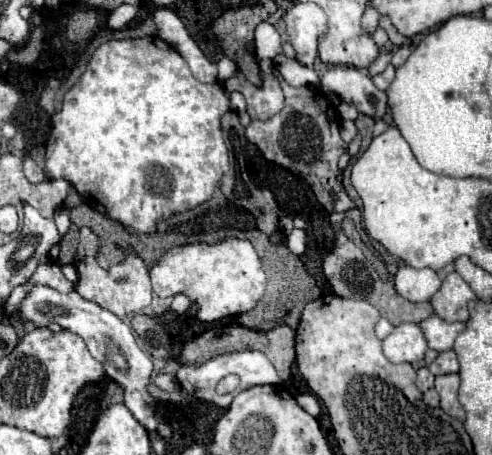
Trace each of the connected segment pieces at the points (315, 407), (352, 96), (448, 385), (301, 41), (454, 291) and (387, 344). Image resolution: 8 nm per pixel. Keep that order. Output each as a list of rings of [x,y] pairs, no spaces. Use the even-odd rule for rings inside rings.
[[[298,394],[296,396],[298,404],[310,414],[310,416],[318,416],[320,414],[320,404],[318,404],[318,398],[314,394]]]
[[[330,66],[322,74],[320,82],[322,92],[334,92],[342,102],[354,104],[362,114],[372,118],[382,118],[386,112],[386,94],[372,84],[370,76],[354,66]]]
[[[458,374],[436,376],[436,392],[440,394],[440,400],[442,400],[440,408],[458,420],[464,420],[466,412],[458,402],[458,386],[460,386]]]
[[[294,4],[286,14],[286,32],[296,50],[296,60],[312,66],[318,56],[318,40],[326,30],[326,14],[316,4]]]
[[[452,272],[444,278],[440,290],[432,296],[430,304],[442,320],[466,322],[468,320],[466,304],[470,300],[476,300],[476,294],[470,290],[470,286],[456,272]]]
[[[400,324],[392,330],[390,336],[382,340],[384,356],[394,364],[422,362],[426,348],[428,346],[418,324]]]

